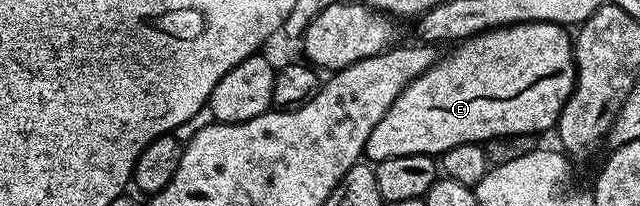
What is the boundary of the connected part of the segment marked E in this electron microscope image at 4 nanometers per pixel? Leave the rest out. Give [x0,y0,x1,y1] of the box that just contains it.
[363,22,576,164]

